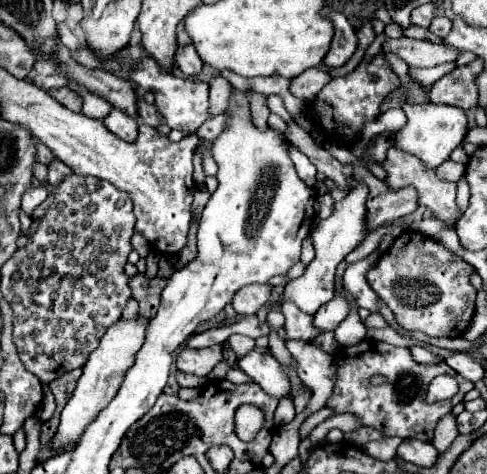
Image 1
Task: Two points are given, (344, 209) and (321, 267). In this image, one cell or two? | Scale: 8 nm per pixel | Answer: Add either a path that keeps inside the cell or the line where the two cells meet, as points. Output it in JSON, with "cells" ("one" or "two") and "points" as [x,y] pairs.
{"cells":"one","points":[[335,243]]}

